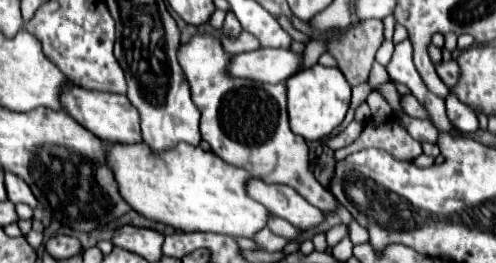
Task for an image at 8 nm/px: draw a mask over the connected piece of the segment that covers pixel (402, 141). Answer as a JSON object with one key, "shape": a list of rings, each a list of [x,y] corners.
{"shape":[[[388,120],[376,128],[364,126],[364,132],[356,142],[336,150],[336,160],[344,160],[348,154],[364,148],[386,150],[398,160],[414,160],[416,156],[422,154],[422,144],[416,142],[396,120]]]}

